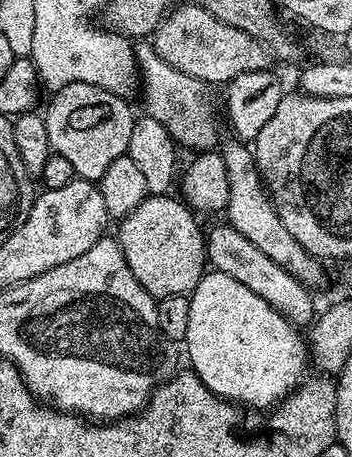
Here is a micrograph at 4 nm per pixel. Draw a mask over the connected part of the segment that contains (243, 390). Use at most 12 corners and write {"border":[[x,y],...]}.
{"border":[[232,276],[188,295],[184,354],[266,412],[308,370],[299,327]]}

